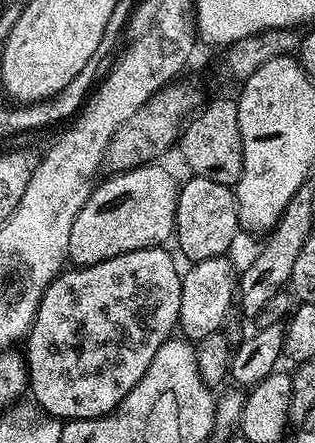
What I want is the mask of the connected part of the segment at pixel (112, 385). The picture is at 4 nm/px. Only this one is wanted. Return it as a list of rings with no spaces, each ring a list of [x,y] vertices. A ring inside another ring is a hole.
[[[166,249],[138,250],[137,252],[125,252],[121,256],[113,256],[113,260],[105,260],[101,264],[92,266],[75,266],[64,269],[55,279],[49,283],[43,291],[43,298],[39,301],[39,307],[35,313],[35,323],[25,339],[25,357],[27,360],[27,385],[29,394],[35,397],[35,402],[40,406],[44,415],[55,420],[70,420],[73,418],[99,418],[102,414],[110,414],[112,410],[121,404],[121,400],[132,388],[145,376],[145,368],[157,356],[157,348],[176,333],[179,325],[179,313],[181,312],[181,270],[175,267],[175,262],[166,254]]]

